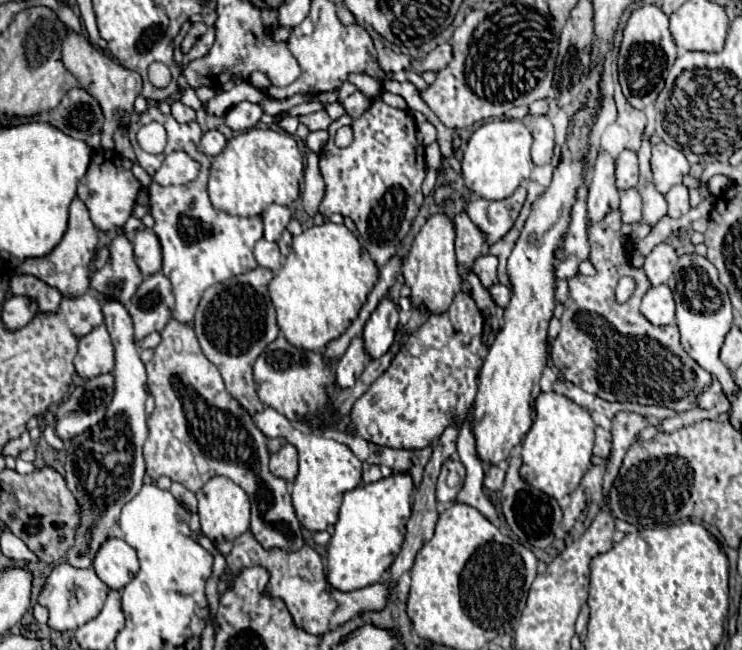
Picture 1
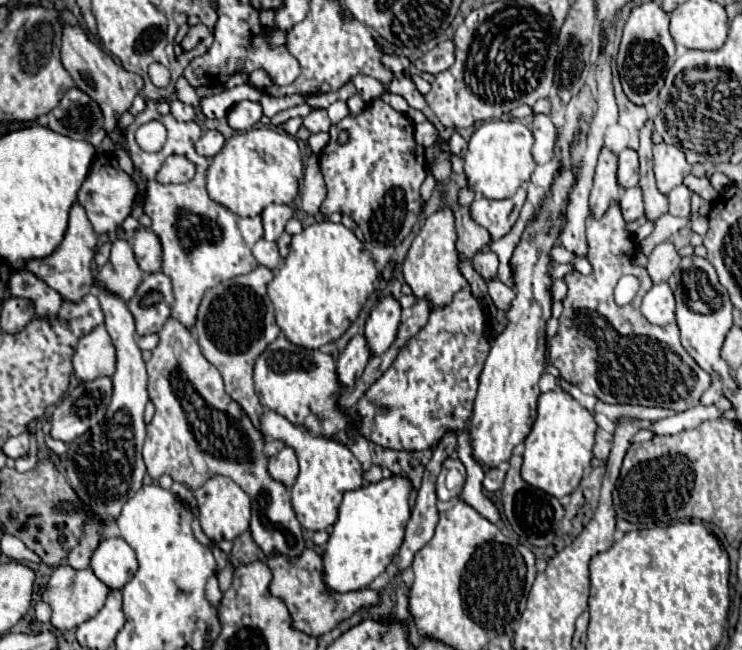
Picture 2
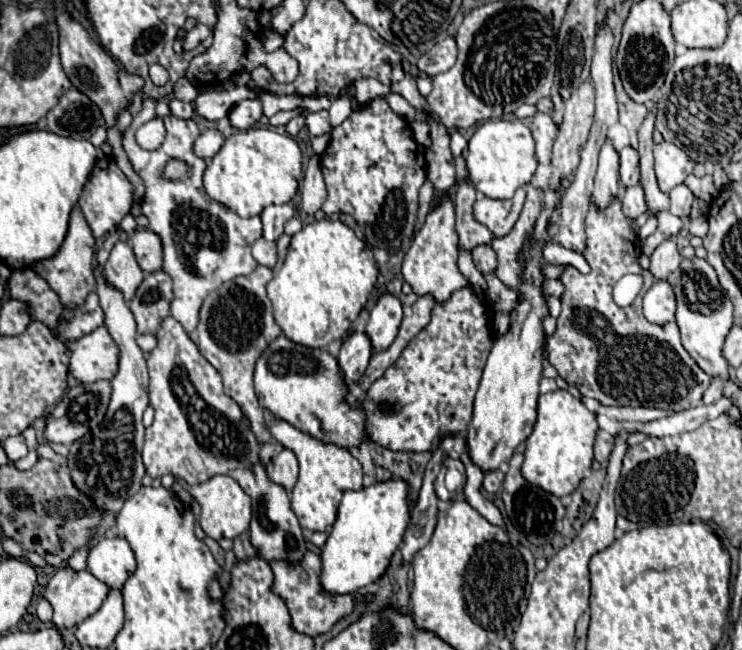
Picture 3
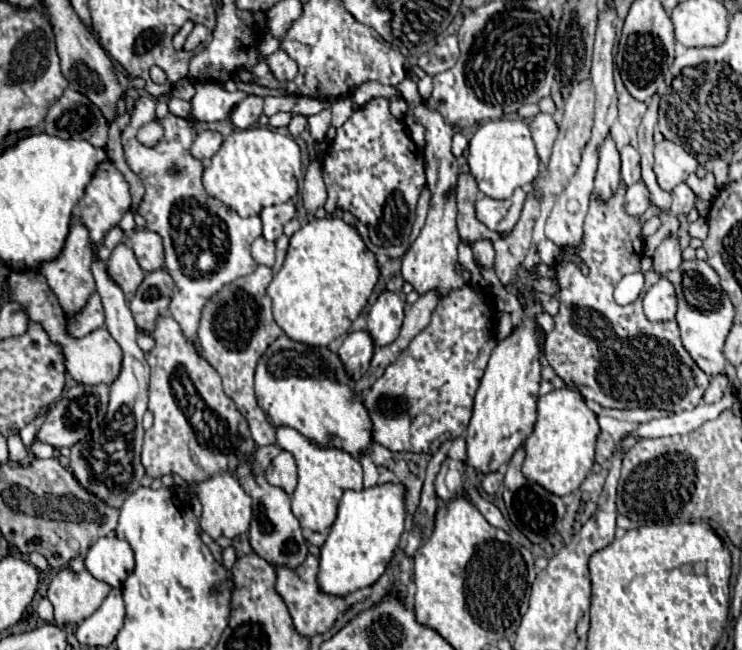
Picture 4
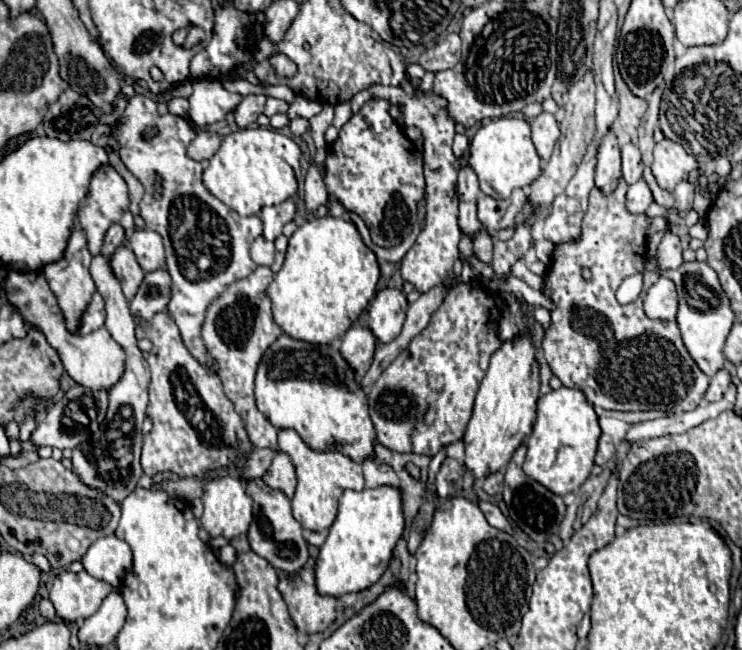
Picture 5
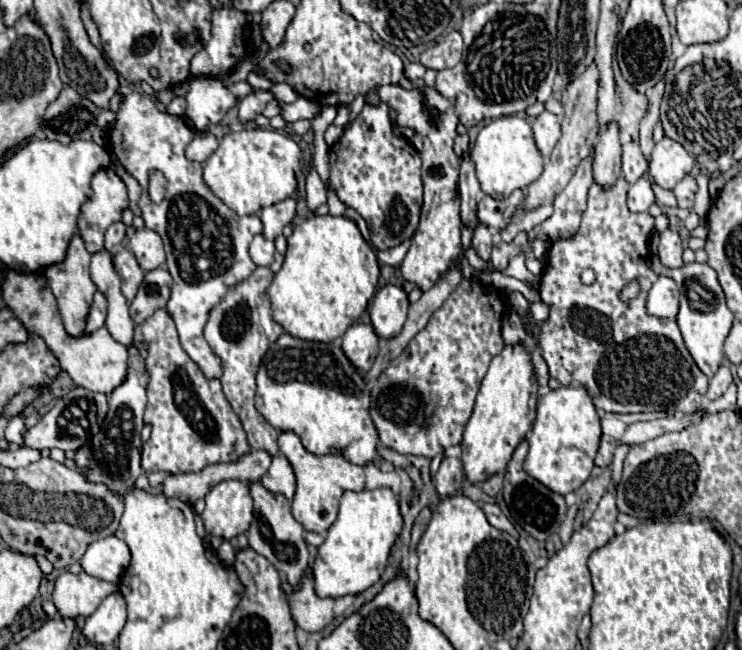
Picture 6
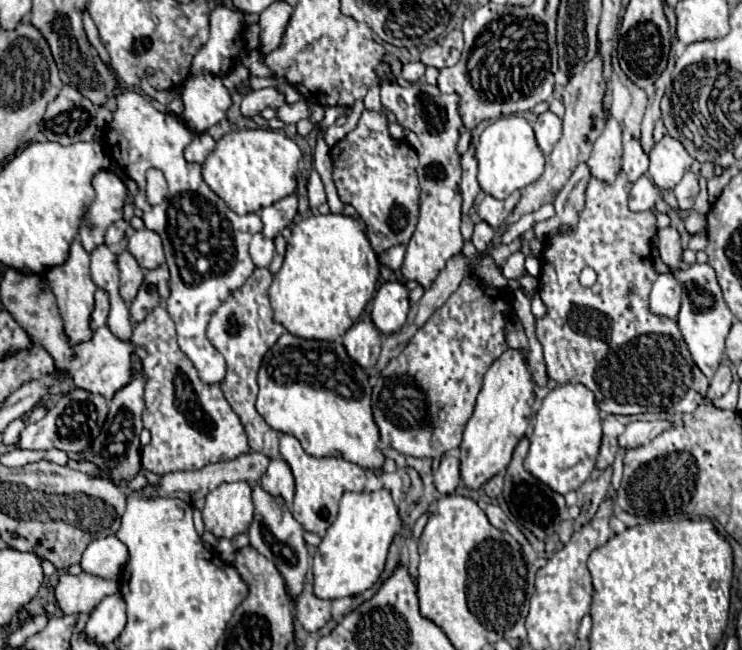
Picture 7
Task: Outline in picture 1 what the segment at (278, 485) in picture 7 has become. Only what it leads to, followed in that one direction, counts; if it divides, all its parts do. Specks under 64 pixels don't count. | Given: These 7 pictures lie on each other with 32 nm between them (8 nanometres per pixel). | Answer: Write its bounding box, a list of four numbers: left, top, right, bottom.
[270,444,298,482]

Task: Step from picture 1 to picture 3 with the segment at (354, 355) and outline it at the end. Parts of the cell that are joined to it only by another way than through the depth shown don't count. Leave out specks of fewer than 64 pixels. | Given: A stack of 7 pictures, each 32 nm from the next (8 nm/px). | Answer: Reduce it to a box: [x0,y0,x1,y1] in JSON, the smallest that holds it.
[338,332,372,384]

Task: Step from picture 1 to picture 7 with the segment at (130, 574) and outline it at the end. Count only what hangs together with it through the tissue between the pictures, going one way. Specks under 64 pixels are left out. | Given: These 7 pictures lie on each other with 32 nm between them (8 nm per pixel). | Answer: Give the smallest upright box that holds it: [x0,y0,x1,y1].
[82,536,128,580]

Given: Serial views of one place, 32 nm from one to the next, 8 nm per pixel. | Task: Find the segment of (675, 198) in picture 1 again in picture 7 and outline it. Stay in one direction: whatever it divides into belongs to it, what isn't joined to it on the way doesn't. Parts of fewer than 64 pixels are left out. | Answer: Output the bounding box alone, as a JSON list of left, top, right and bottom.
[674,172,698,210]

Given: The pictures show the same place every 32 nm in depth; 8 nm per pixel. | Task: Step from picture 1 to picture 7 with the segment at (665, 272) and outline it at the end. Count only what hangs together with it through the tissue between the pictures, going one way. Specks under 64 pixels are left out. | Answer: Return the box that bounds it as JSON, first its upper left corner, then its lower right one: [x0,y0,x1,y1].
[658,226,684,268]

